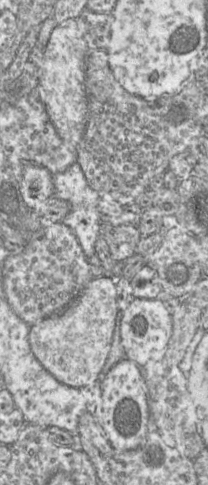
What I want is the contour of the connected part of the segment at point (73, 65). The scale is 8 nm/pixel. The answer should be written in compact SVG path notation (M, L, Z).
M69 19L51 32L44 47L42 67L38 77L41 100L60 138L72 146L78 146L86 128L88 97L86 92L85 59L88 46L77 19Z

